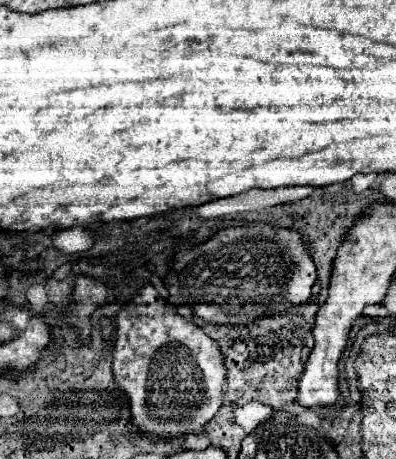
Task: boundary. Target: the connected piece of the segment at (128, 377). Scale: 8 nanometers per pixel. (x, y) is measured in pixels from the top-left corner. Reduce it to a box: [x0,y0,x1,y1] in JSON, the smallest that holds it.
[114,284,226,438]

